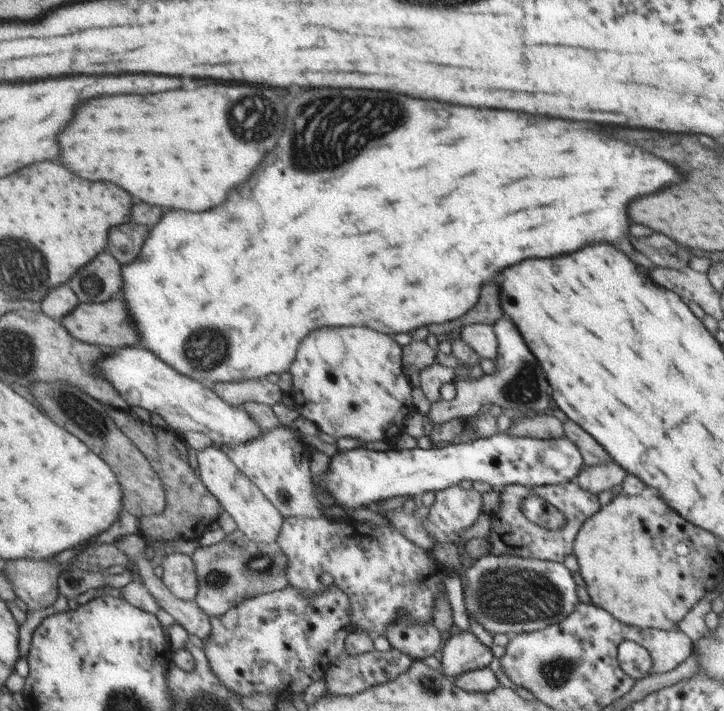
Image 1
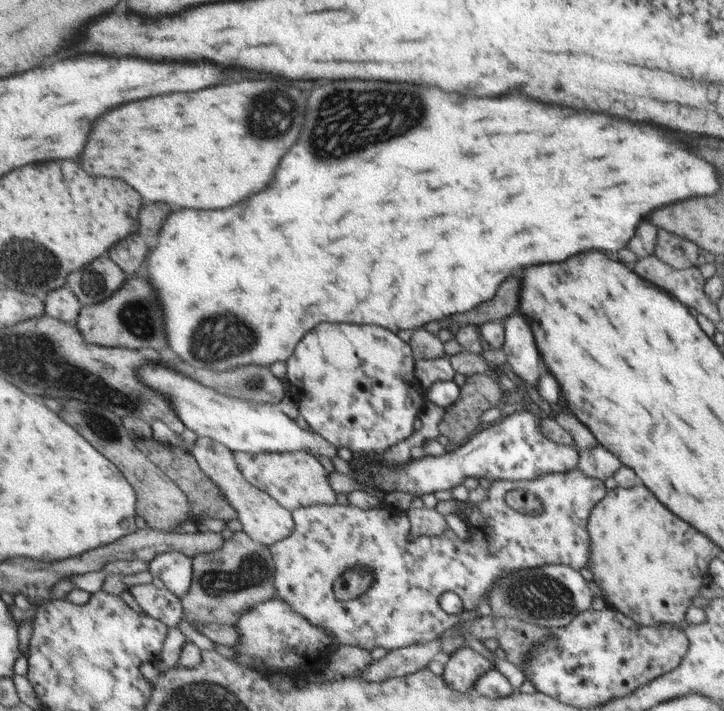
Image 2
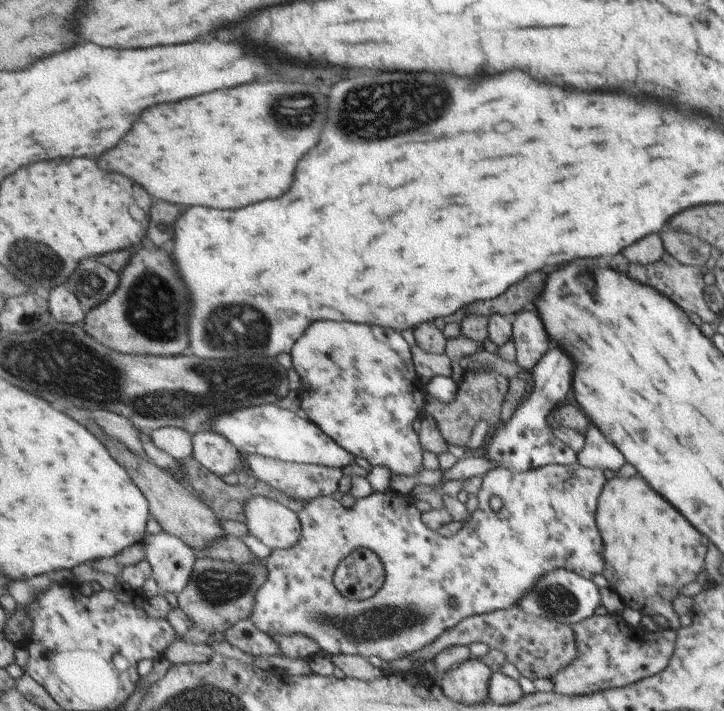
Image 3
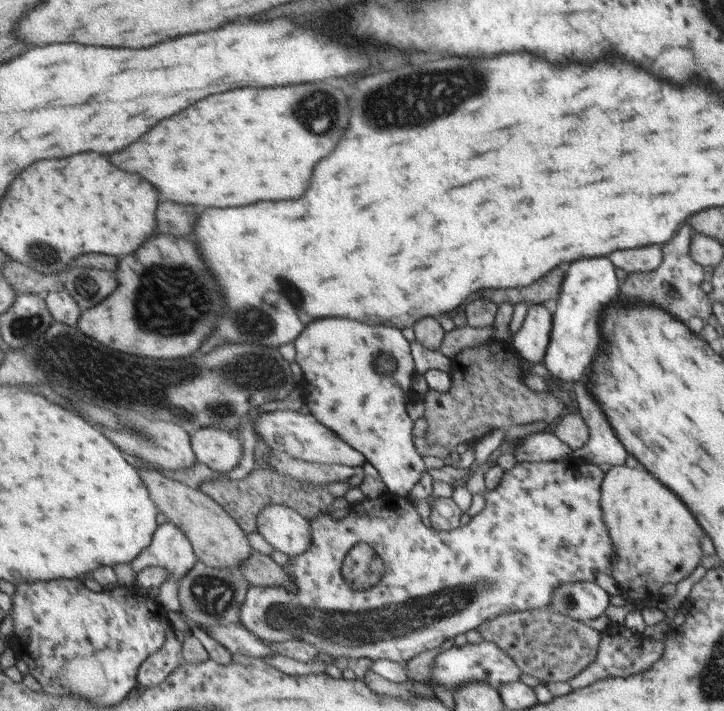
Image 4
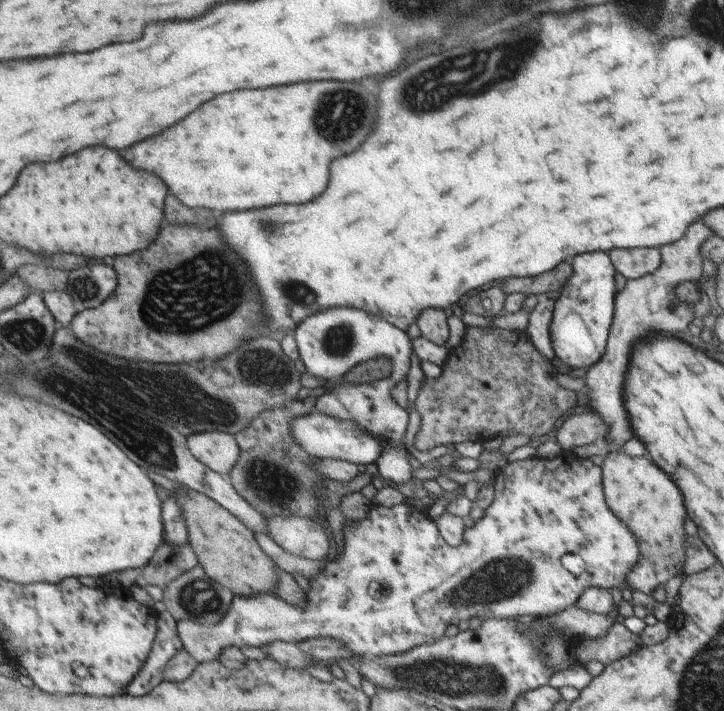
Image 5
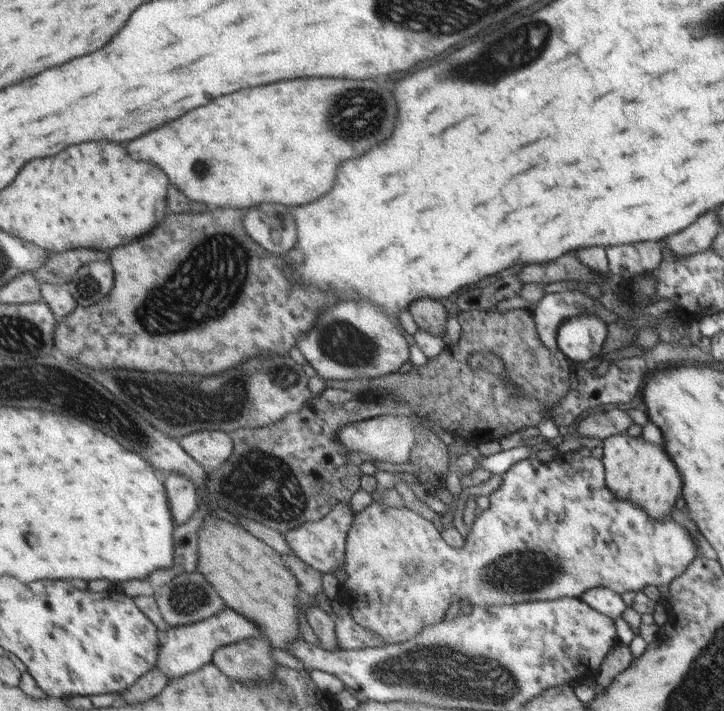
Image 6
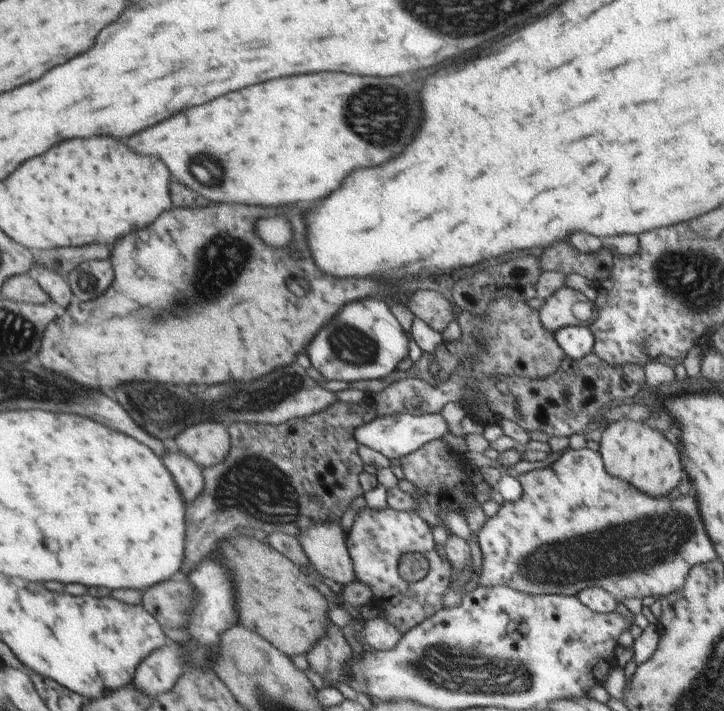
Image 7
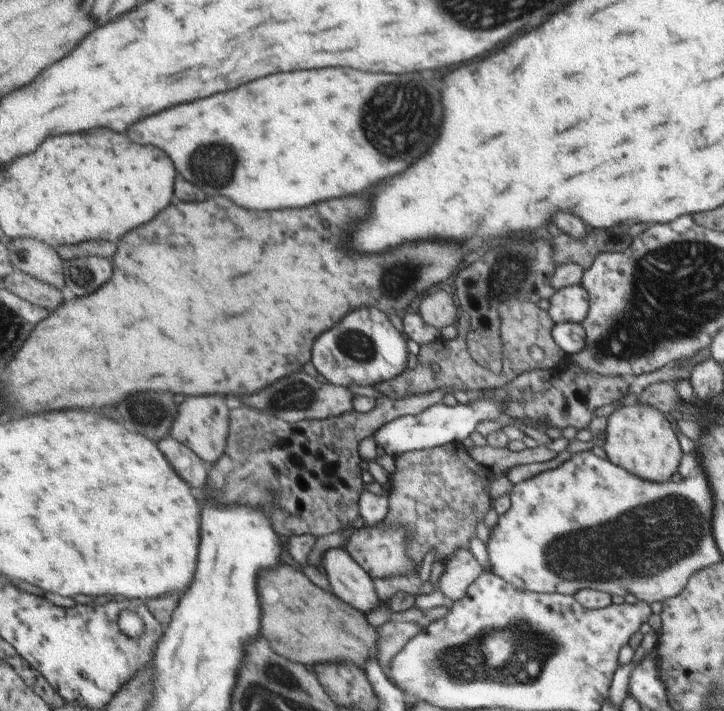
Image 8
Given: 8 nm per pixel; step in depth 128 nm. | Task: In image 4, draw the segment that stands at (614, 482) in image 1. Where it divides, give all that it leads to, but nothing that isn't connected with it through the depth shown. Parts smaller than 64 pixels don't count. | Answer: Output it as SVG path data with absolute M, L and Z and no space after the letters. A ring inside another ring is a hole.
M584 381L575 382L572 390L577 396L580 416L590 432L588 442L575 450L573 456L595 465L624 466L628 452L622 446L619 436L612 430L612 425L602 412L600 404L590 394L588 384Z

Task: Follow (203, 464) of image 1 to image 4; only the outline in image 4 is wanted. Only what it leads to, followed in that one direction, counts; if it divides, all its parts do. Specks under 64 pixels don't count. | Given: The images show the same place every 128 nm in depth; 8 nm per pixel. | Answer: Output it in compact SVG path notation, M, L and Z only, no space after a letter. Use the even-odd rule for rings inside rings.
M201 428L192 434L193 447L201 463L220 474L236 468L244 458L242 437L223 428ZM286 505L266 506L258 516L258 530L274 548L290 557L306 554L314 544L311 520Z

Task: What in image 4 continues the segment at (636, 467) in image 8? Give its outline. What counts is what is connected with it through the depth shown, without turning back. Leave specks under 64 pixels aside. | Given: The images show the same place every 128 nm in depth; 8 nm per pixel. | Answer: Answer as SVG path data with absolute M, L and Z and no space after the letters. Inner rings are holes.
M611 466L608 480L603 481L604 512L608 512L608 524L612 524L612 532L616 532L616 544L620 544L620 556L612 560L612 578L630 604L640 610L656 608L668 597L664 595L664 588L668 588L668 584L680 584L681 581L688 580L696 572L696 568L700 568L700 561L706 555L700 542L704 530L700 528L694 514L690 514L688 508L682 504L682 500L644 468Z

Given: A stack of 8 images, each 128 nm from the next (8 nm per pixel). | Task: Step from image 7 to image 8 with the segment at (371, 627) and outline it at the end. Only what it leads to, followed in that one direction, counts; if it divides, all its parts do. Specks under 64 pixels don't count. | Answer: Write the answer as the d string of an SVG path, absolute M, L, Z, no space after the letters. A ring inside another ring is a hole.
M392 620L378 626L380 642L378 642L378 659L384 674L389 674L390 662L395 654L408 644L410 638L417 636L422 628L416 622Z

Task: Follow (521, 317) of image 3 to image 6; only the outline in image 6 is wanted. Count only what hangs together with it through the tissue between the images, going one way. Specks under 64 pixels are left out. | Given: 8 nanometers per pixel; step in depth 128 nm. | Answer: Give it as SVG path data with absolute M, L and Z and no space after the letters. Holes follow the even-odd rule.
M572 291L545 294L532 310L540 340L549 349L558 350L555 335L558 334L560 324L563 324L566 318L578 316L584 312L598 314L602 320L608 320L614 316L598 299L587 296L581 299L580 296L578 292Z

